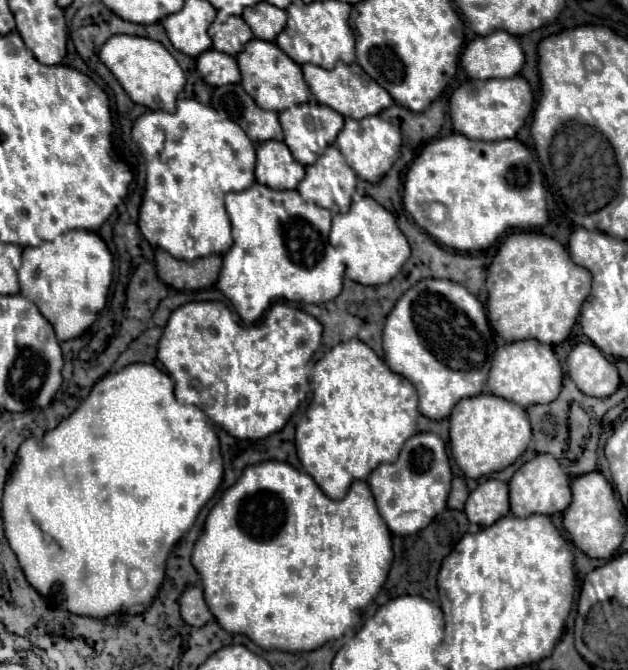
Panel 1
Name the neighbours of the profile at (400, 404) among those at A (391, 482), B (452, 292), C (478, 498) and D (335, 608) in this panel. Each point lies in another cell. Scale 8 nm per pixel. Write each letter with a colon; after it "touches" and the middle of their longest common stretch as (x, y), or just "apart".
A: touches (392, 461)
B: touches (408, 380)
C: apart
D: touches (325, 492)

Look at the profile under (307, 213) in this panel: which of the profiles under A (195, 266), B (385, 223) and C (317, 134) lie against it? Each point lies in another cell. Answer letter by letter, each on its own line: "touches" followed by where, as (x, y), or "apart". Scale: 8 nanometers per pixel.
A: touches (219, 270)
B: touches (330, 229)
C: apart

